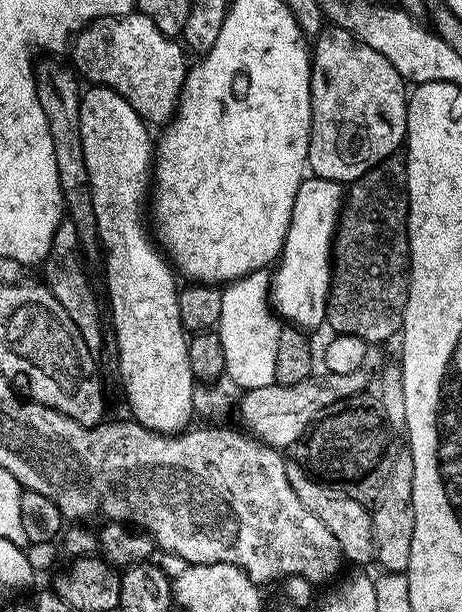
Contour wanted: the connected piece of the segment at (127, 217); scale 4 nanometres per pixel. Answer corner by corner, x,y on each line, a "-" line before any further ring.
94,86
89,89
91,92
83,91
81,93
82,101
80,102
80,142
84,142
84,166
88,166
88,178
90,179
90,193
92,194
92,206
96,214
96,226
98,227
98,239
104,253
104,265
106,264
106,296
108,301
108,316
114,319
114,336
112,332
112,340
118,343
118,372
122,375
122,388
126,391
126,404
130,407
129,415
138,423
143,424
148,430
160,432
164,436
173,436
181,434
191,427
192,421
195,419
196,413
193,408
193,392
196,385
194,375
192,374
192,366
188,366
188,350
189,346
188,333
182,328
180,320
180,306
178,305
178,293
180,291
179,281
176,279
175,269
169,260
166,259
161,247
156,243
155,237
152,235
151,229
148,227
148,208
142,203
147,203
148,197
152,192
152,165
154,162
155,141
150,140
151,129
146,121
141,120
136,114
136,110
132,110
132,106
128,106
128,102
124,98
120,98
120,94
116,94
111,88

